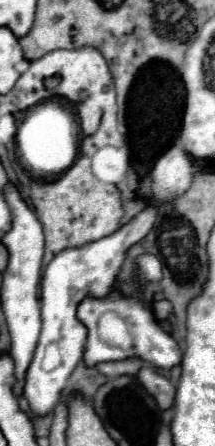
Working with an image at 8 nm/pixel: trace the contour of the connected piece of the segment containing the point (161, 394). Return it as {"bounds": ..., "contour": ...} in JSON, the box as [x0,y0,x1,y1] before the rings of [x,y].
{"bounds":[137,367,175,411],"contour":[[[143,367],[137,375],[139,383],[147,389],[147,393],[151,393],[157,401],[157,405],[165,411],[165,409],[171,409],[173,407],[173,401],[175,401],[175,387],[169,383],[167,377],[155,373],[153,367]]]}

